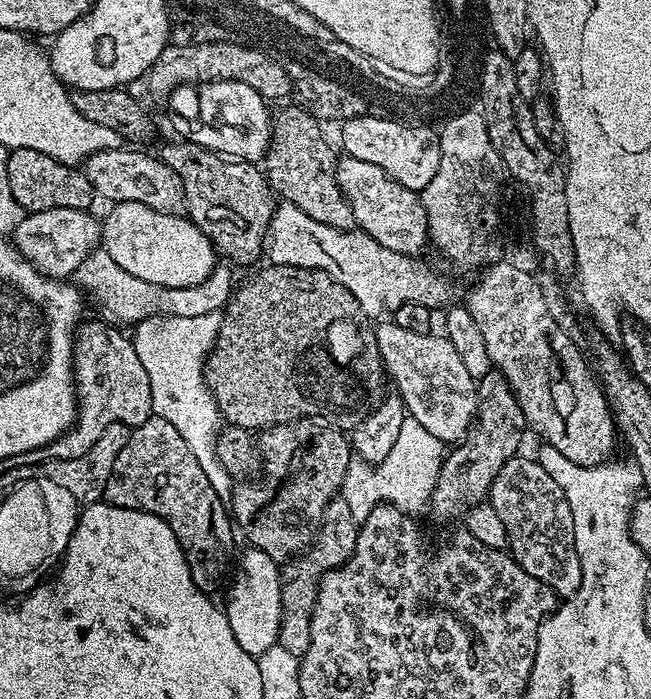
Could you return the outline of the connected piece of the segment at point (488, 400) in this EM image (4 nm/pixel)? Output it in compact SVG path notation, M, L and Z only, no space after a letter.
M491 370L476 382L476 418L467 436L445 455L438 482L432 491L430 509L436 520L463 517L471 505L479 505L489 495L498 470L521 451L526 425L522 406L514 398L502 373Z

